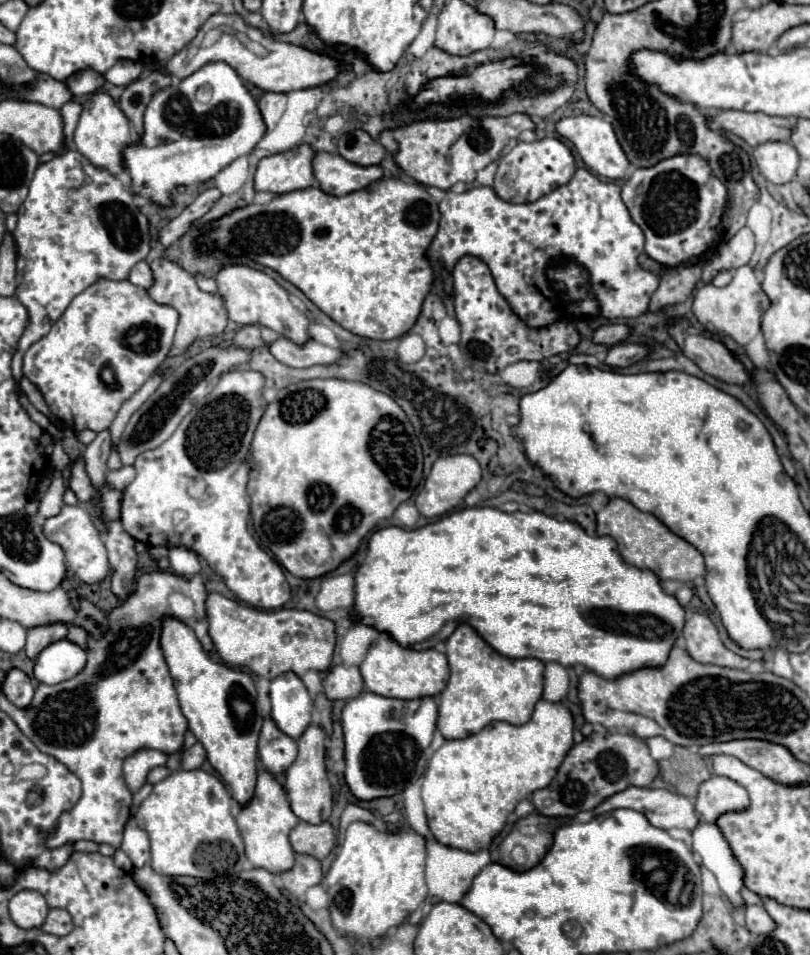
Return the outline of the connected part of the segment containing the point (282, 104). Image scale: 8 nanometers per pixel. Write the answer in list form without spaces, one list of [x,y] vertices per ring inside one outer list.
[[[264,92],[260,102],[258,102],[260,114],[264,118],[264,124],[270,130],[276,128],[278,120],[282,118],[284,110],[286,110],[286,94],[276,94],[276,92]]]

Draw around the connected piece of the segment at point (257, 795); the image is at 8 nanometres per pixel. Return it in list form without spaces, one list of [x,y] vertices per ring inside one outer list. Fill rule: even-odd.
[[[264,768],[258,770],[254,796],[250,798],[248,804],[240,806],[240,814],[236,816],[236,822],[242,832],[244,844],[246,844],[246,856],[256,868],[264,868],[264,870],[278,874],[278,872],[290,870],[290,866],[294,866],[294,850],[288,842],[288,834],[300,820],[292,812],[286,790],[282,788],[282,784],[278,784],[274,774],[270,774]]]

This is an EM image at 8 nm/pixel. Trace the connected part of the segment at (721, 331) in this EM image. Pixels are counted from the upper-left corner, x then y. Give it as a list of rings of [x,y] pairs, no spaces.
[[[740,266],[734,272],[734,278],[728,286],[716,288],[712,284],[704,284],[694,296],[696,318],[702,324],[712,322],[718,336],[722,336],[724,340],[734,340],[736,344],[748,344],[760,332],[760,320],[762,320],[762,314],[768,310],[768,306],[770,306],[770,300],[764,294],[758,274],[752,266]]]

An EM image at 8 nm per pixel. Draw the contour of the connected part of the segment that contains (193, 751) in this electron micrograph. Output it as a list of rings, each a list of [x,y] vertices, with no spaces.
[[[196,742],[192,748],[182,752],[182,768],[184,770],[194,770],[200,768],[200,764],[206,760],[206,750],[200,742]]]

